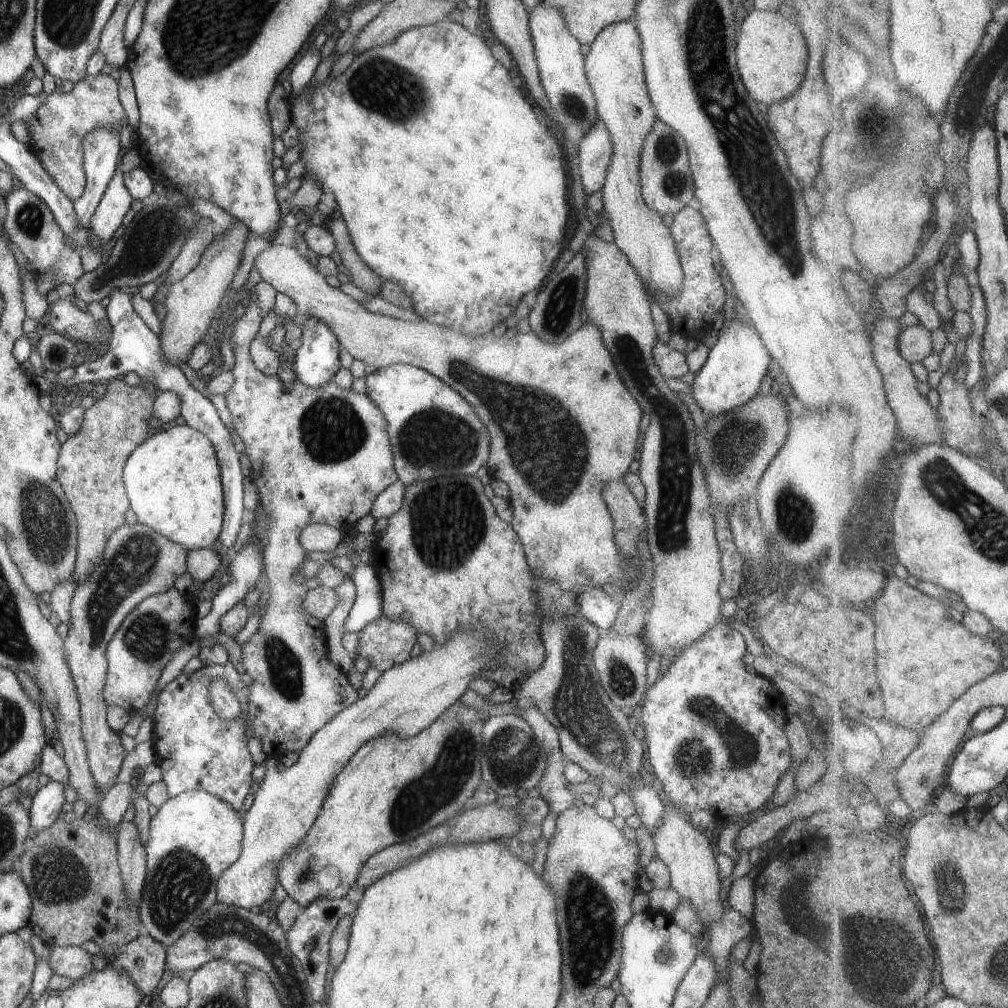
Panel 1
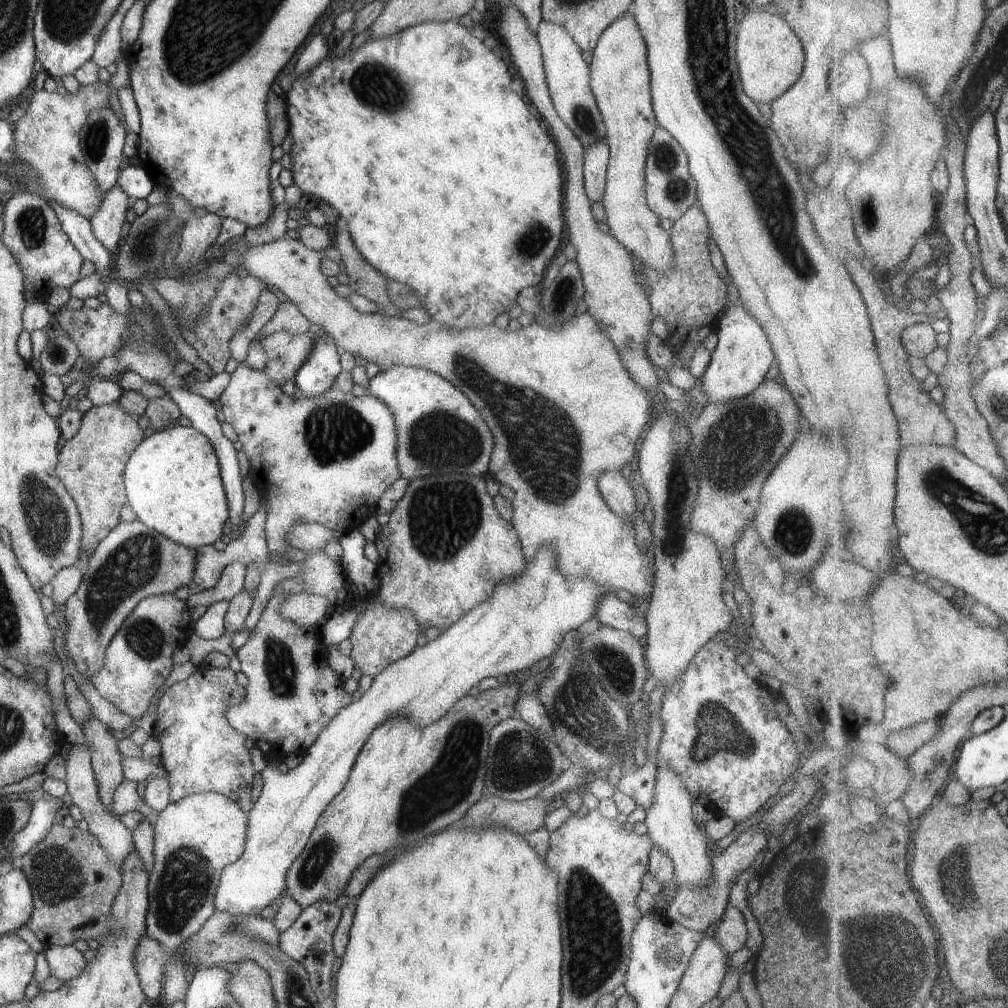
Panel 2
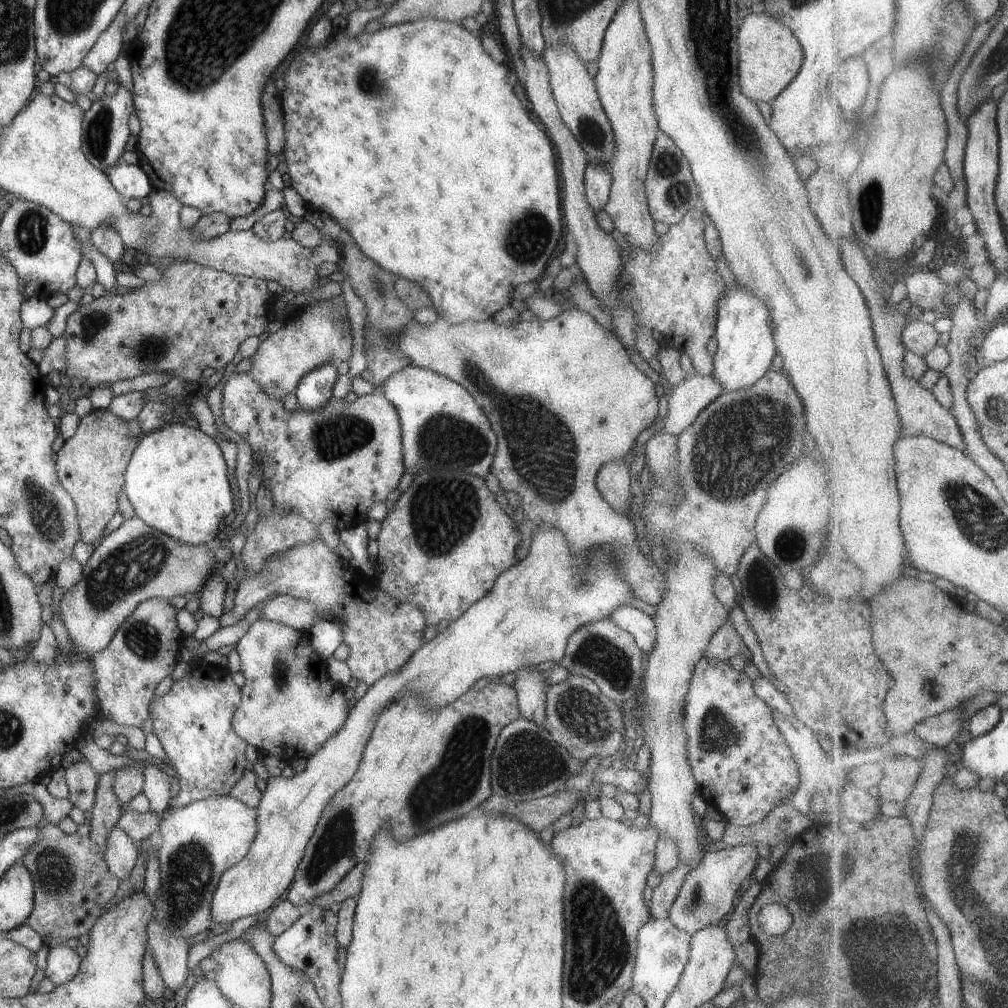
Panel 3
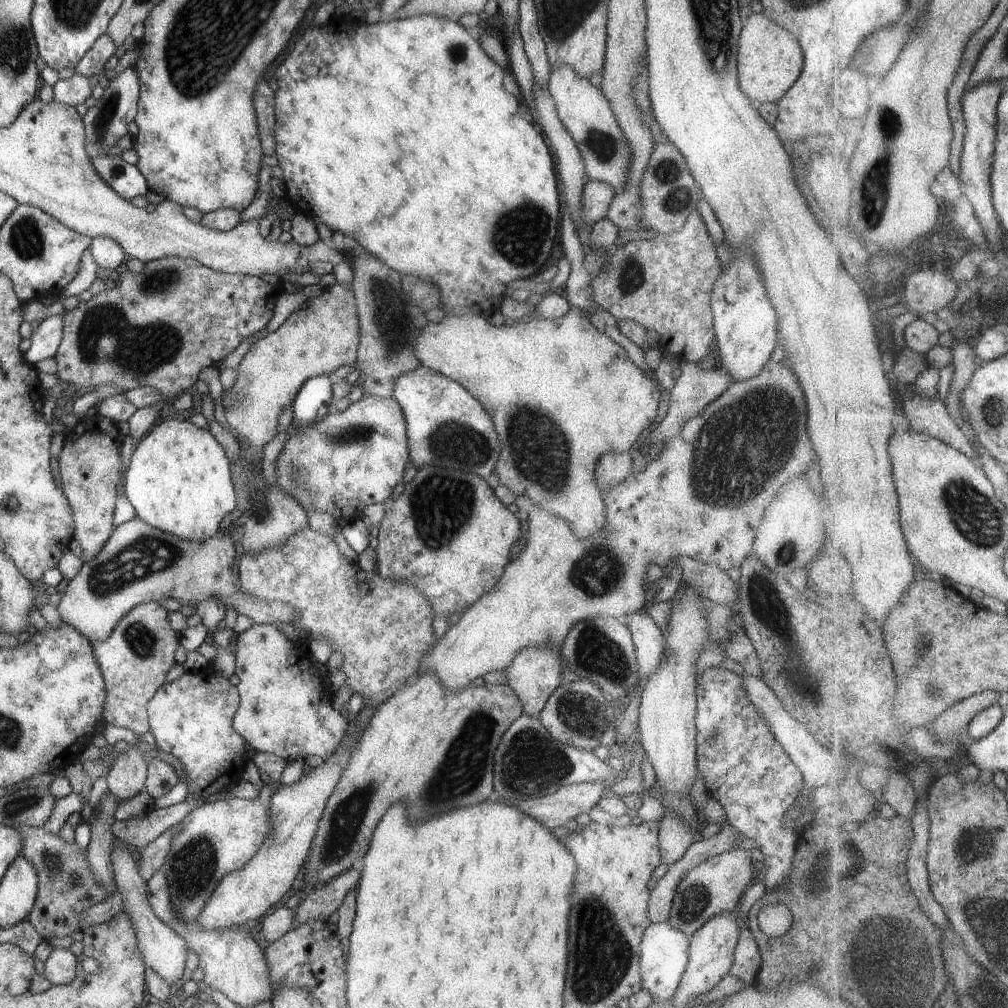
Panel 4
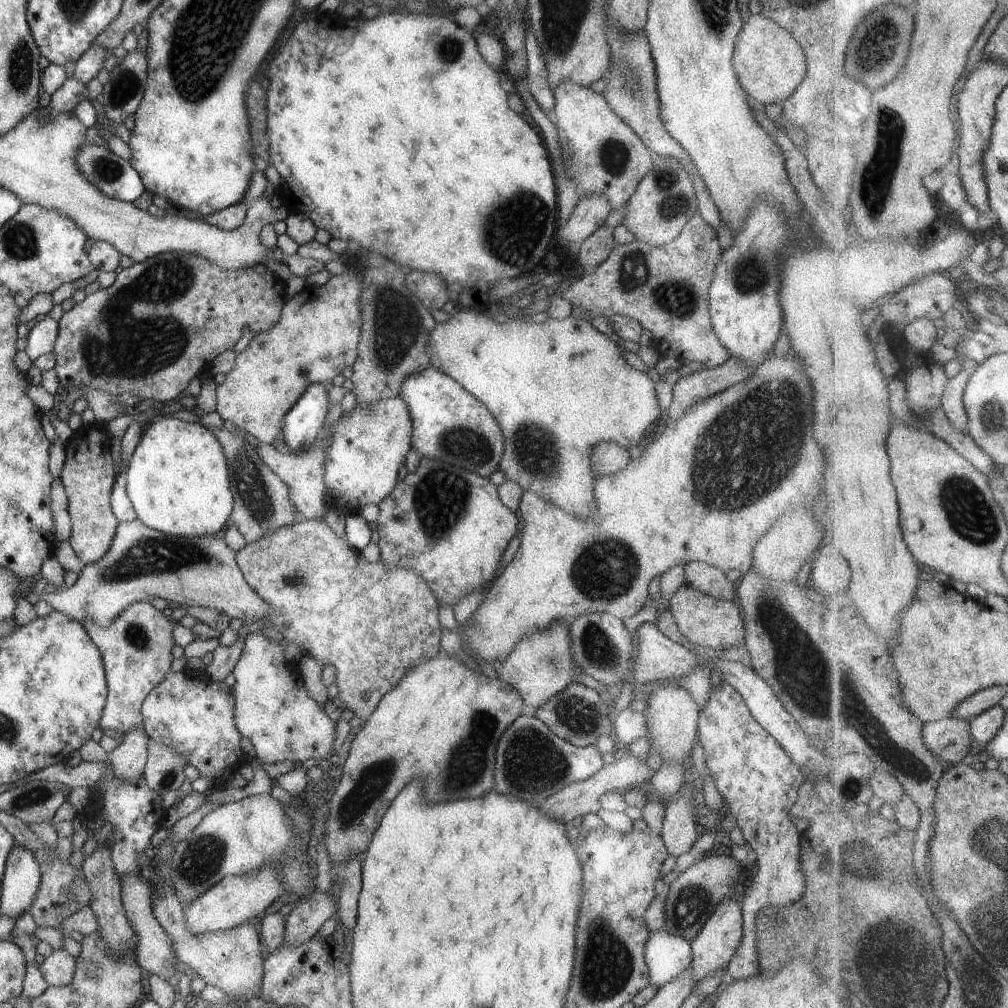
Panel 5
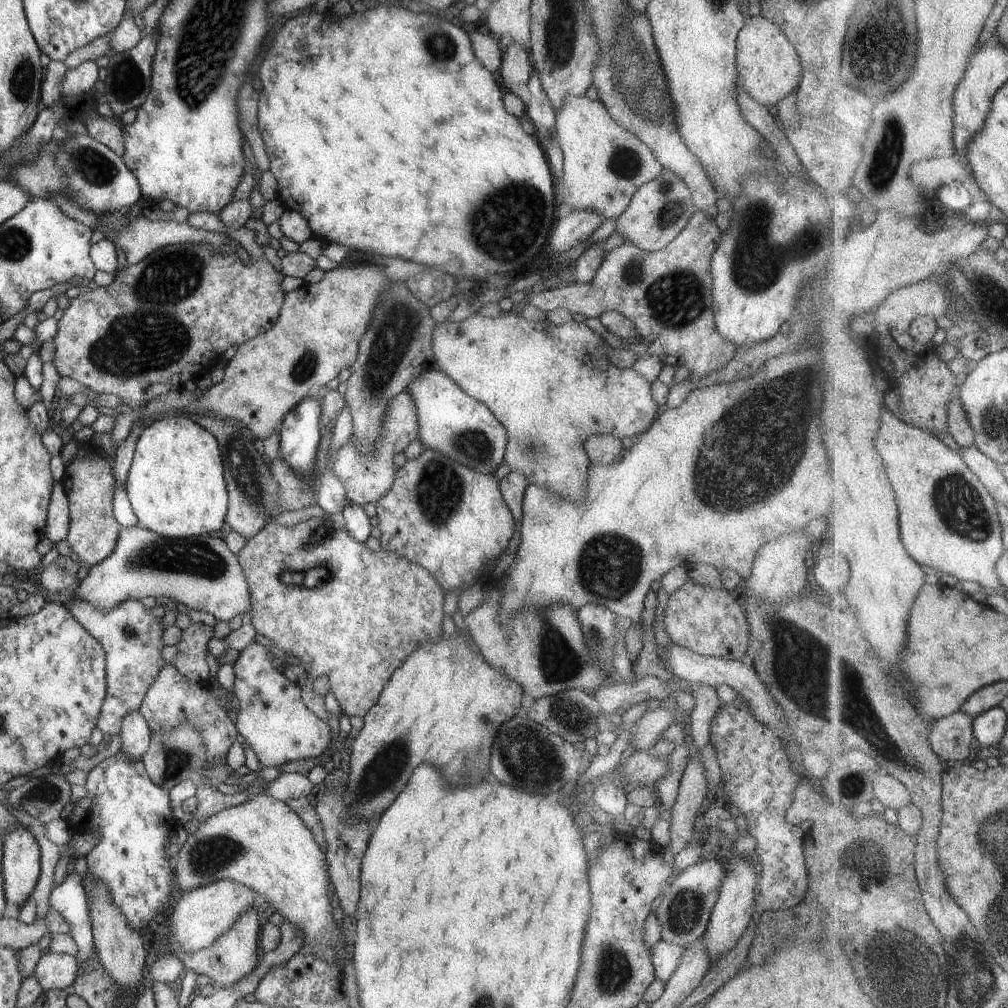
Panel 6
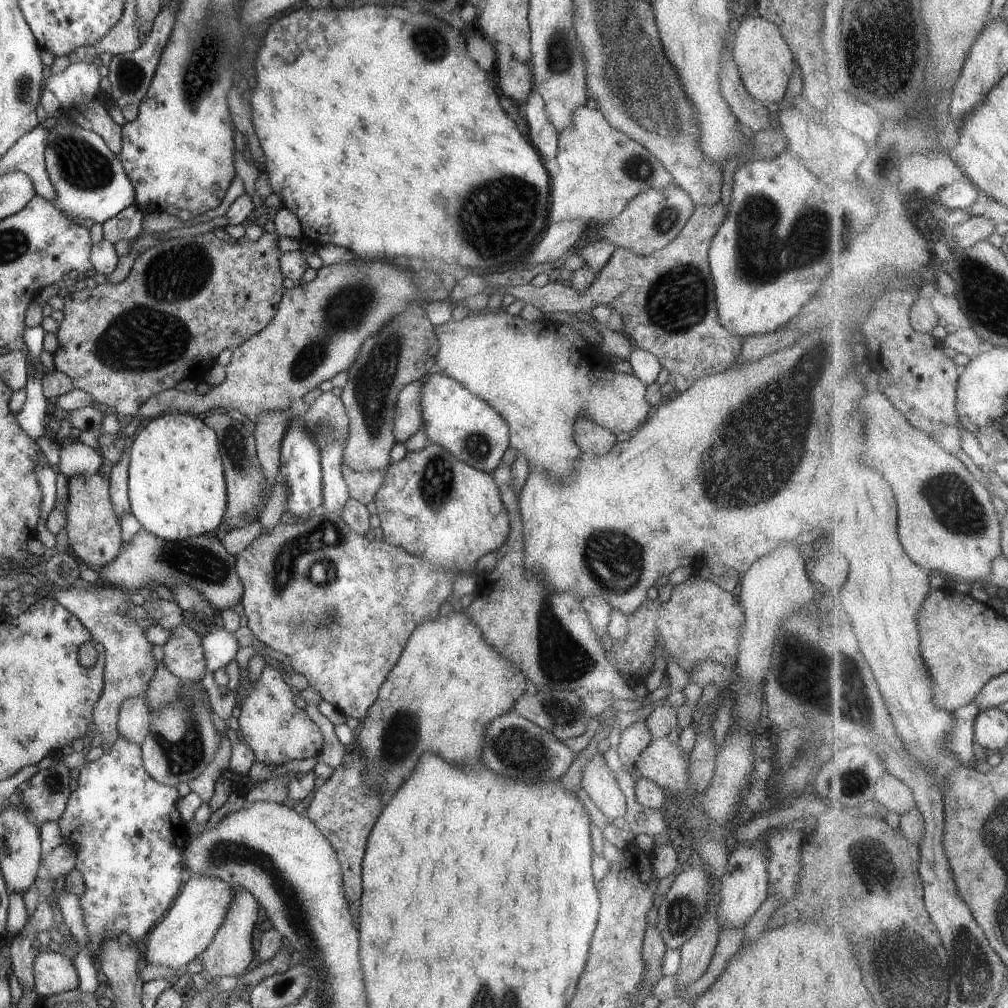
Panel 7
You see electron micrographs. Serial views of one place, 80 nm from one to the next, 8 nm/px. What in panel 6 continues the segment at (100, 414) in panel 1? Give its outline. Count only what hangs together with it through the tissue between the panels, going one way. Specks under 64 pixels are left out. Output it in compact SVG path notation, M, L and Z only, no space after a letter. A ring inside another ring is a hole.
M97 453L91 458L75 458L71 464L64 466L61 484L68 500L69 514L69 528L64 540L78 562L87 567L99 564L113 552L120 529L112 510L114 480L111 460L101 458Z

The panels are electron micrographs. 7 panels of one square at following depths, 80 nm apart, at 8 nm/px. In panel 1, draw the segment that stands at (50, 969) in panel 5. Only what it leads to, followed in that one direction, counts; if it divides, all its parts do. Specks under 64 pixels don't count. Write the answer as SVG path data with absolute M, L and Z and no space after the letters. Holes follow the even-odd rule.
M76 945L51 946L47 963L52 975L71 980L85 976L93 968L90 954Z

